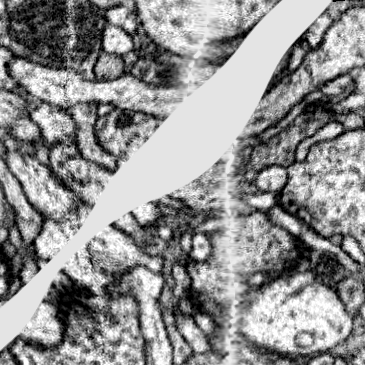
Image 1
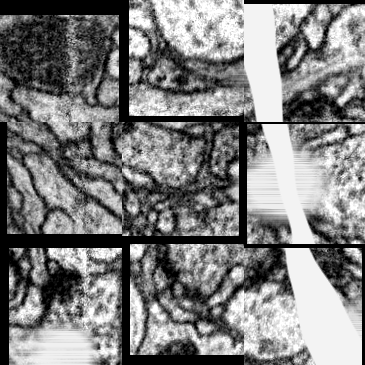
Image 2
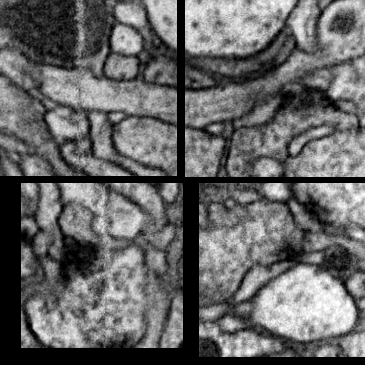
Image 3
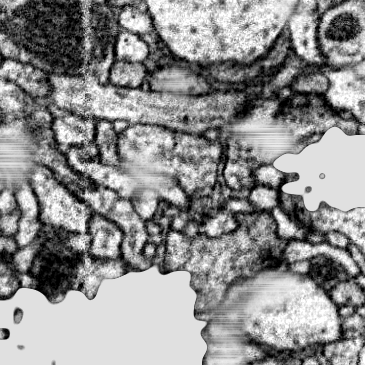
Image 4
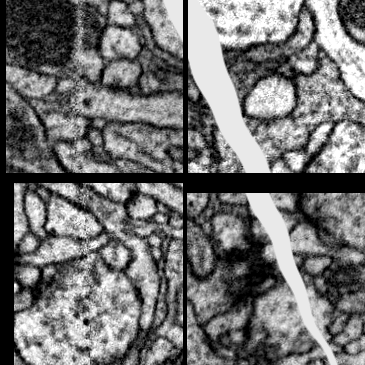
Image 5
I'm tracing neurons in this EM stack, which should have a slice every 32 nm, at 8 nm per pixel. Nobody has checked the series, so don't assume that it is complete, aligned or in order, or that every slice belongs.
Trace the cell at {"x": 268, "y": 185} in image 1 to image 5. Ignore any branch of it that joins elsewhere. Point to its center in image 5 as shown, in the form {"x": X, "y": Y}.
{"x": 297, "y": 161}

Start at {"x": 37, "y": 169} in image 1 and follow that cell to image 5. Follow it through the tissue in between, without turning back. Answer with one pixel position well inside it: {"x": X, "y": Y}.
{"x": 65, "y": 219}

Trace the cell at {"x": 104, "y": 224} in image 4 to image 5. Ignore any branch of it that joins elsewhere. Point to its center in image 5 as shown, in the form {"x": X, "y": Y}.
{"x": 117, "y": 257}

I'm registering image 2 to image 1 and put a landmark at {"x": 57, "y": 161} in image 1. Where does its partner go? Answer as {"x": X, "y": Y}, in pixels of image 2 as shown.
{"x": 70, "y": 160}

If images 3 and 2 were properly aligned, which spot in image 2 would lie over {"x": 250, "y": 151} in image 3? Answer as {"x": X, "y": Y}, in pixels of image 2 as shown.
{"x": 232, "y": 152}

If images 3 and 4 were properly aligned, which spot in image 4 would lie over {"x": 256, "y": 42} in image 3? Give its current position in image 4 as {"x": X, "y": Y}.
{"x": 254, "y": 48}

